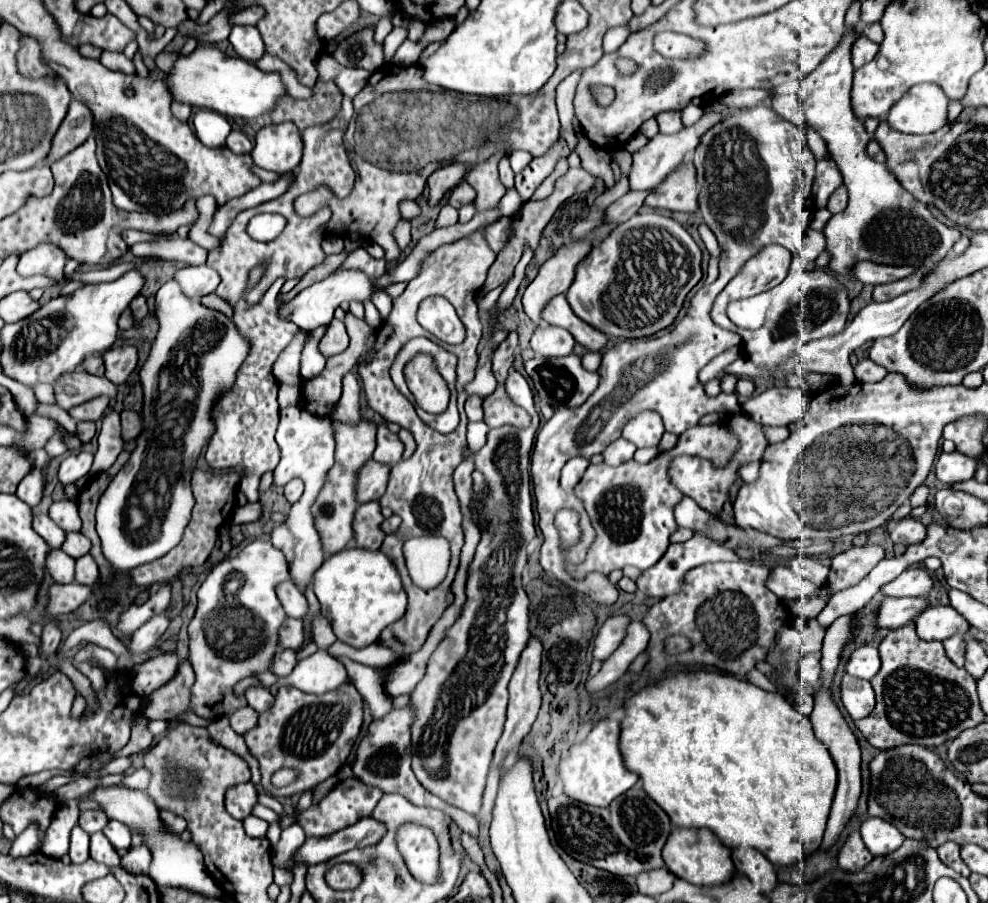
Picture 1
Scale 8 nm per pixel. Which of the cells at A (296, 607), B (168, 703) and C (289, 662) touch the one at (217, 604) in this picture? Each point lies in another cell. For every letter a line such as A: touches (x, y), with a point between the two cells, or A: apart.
A: touches (278, 598)
B: touches (192, 684)
C: touches (272, 660)

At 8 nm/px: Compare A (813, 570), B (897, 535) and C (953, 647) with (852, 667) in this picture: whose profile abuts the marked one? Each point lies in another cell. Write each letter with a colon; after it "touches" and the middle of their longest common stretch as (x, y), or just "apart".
A: apart
B: apart
C: apart

